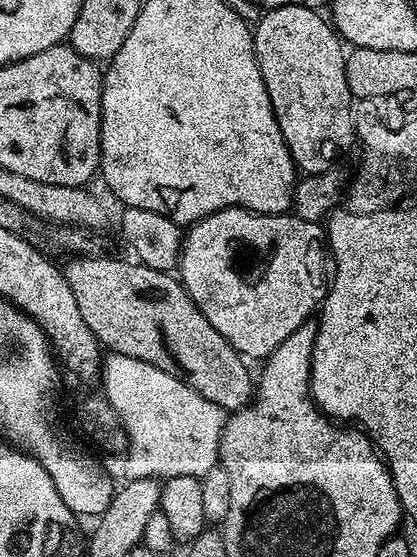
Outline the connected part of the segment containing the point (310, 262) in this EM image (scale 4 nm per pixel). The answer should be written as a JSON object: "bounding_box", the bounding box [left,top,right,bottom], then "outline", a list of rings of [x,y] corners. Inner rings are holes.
{"bounding_box":[178,209,330,359],"outline":[[[223,209],[197,221],[183,234],[178,280],[190,295],[192,302],[198,307],[198,311],[202,311],[202,315],[206,315],[206,319],[210,319],[210,327],[214,327],[214,331],[218,331],[218,335],[222,335],[222,339],[229,341],[245,358],[260,357],[259,359],[266,359],[276,350],[278,343],[282,343],[282,339],[286,339],[286,335],[294,335],[294,331],[298,331],[300,324],[309,320],[317,312],[318,306],[324,300],[324,294],[327,293],[330,284],[329,270],[324,270],[324,257],[326,261],[325,237],[326,229],[323,224],[307,221],[291,212],[251,213],[248,209]],[[244,256],[248,256],[248,262],[245,265],[240,262]]]}

